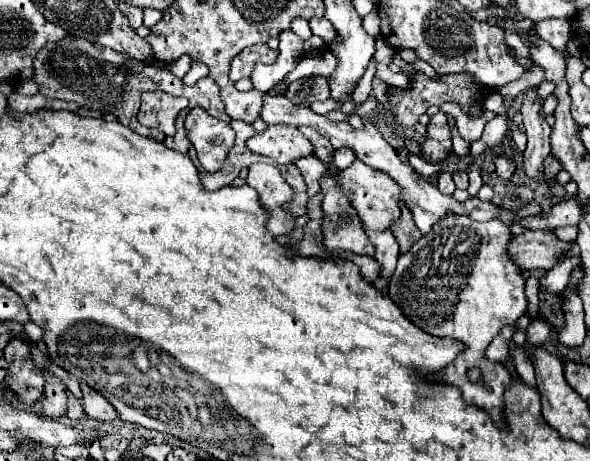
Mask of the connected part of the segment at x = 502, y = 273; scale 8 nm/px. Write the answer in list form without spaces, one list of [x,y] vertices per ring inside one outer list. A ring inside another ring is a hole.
[[[446,215],[410,251],[398,257],[398,267],[388,285],[390,299],[416,327],[434,337],[452,337],[464,343],[464,351],[456,361],[424,375],[424,379],[458,387],[464,401],[484,409],[500,429],[506,429],[504,393],[512,385],[512,375],[502,363],[488,361],[484,351],[504,325],[516,323],[526,313],[526,281],[506,251],[510,237],[508,225],[500,223],[500,219],[476,223],[464,215]],[[472,367],[482,371],[486,387],[492,389],[490,393],[482,383],[468,381],[466,373]]]

